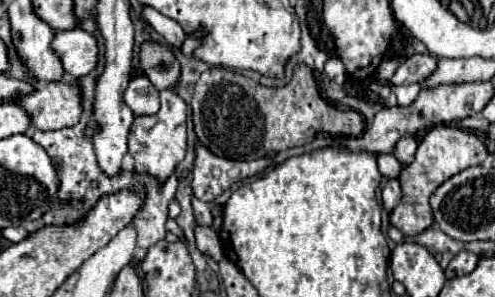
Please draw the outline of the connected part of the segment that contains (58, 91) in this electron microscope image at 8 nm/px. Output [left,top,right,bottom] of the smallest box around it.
[19,81,83,131]

